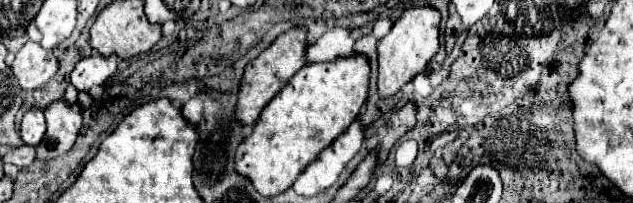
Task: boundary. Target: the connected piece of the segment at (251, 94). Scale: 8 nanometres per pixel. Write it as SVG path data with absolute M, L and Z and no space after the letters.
M291 28L285 34L277 36L273 44L263 50L255 60L251 60L245 66L241 84L239 84L239 94L237 94L237 106L235 106L235 120L241 122L243 126L255 124L261 110L267 106L267 102L285 86L287 80L295 76L299 68L305 66L305 28Z

